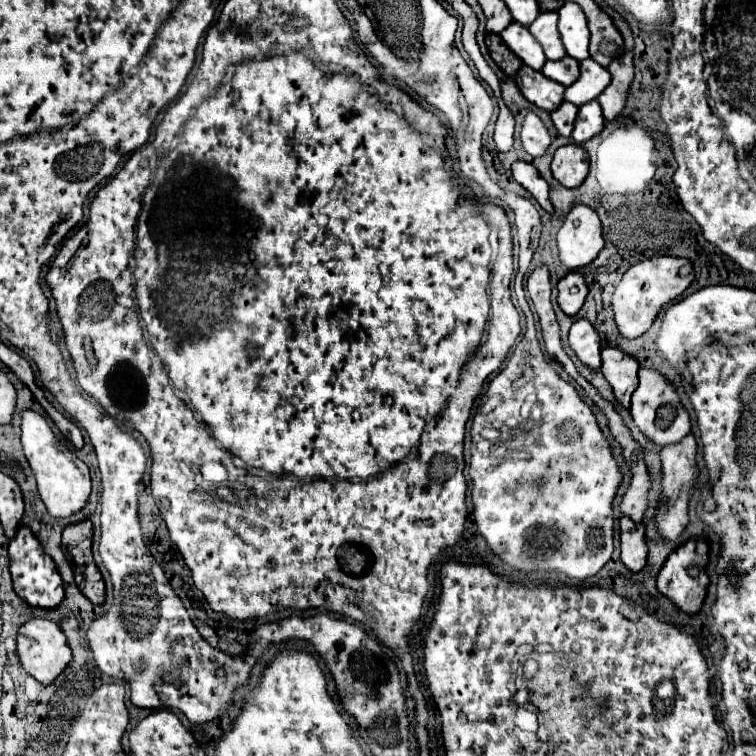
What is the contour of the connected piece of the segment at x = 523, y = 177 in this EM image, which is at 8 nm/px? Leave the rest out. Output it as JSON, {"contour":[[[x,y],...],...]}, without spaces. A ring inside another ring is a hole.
{"contour":[[[516,161],[512,165],[512,173],[514,173],[514,179],[524,187],[528,189],[534,199],[540,203],[540,207],[546,211],[546,213],[554,213],[554,207],[550,203],[550,197],[548,197],[548,183],[542,179],[542,175],[536,171],[536,167],[532,163],[526,163],[526,161]]]}

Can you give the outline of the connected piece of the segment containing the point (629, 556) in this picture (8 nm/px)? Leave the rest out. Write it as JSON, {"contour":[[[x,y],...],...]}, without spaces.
{"contour":[[[620,519],[620,539],[622,539],[622,561],[630,571],[640,571],[646,565],[648,545],[646,527],[642,523],[632,523],[632,519]]]}

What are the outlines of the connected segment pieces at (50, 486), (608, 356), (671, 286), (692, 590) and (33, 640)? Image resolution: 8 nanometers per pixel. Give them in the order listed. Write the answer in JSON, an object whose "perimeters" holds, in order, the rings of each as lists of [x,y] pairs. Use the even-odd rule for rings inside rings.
{"perimeters":[[[[30,409],[22,411],[22,447],[24,447],[24,455],[30,463],[30,469],[36,477],[40,499],[44,501],[48,513],[56,515],[56,519],[78,513],[90,497],[88,467],[84,461],[76,459],[76,455],[64,443],[60,443],[56,439],[56,435],[52,433],[46,419],[40,413],[30,411]]],[[[618,347],[602,349],[602,373],[612,385],[616,401],[622,407],[630,407],[630,397],[638,387],[638,369],[640,363],[636,363],[632,355],[624,355]]],[[[662,255],[662,257],[654,257],[654,259],[644,259],[640,263],[632,265],[624,273],[624,277],[622,277],[622,281],[612,297],[614,319],[618,323],[620,333],[628,339],[636,339],[642,333],[646,333],[652,327],[658,311],[666,303],[670,303],[678,295],[682,295],[690,287],[692,281],[694,281],[692,263],[688,259],[682,259],[682,257]]],[[[702,537],[688,539],[686,543],[676,547],[668,555],[664,567],[658,573],[658,589],[660,589],[660,593],[664,593],[668,599],[672,599],[686,613],[698,613],[702,603],[704,603],[706,589],[708,589],[708,583],[710,583],[710,579],[706,575],[708,551],[710,551],[710,547],[708,547],[706,539],[702,539]]],[[[30,619],[20,627],[16,641],[18,641],[18,657],[22,667],[42,685],[50,685],[72,661],[72,651],[66,643],[64,631],[58,627],[58,623],[50,619]]]]}

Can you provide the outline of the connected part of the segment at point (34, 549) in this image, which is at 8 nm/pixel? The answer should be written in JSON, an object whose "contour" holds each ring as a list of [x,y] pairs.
{"contour":[[[28,527],[18,529],[16,537],[8,545],[8,555],[10,555],[10,573],[14,581],[14,591],[22,601],[26,601],[30,607],[42,607],[42,609],[54,609],[62,603],[64,599],[62,577],[52,559],[50,557],[48,561],[44,559],[46,557],[44,549]]]}

